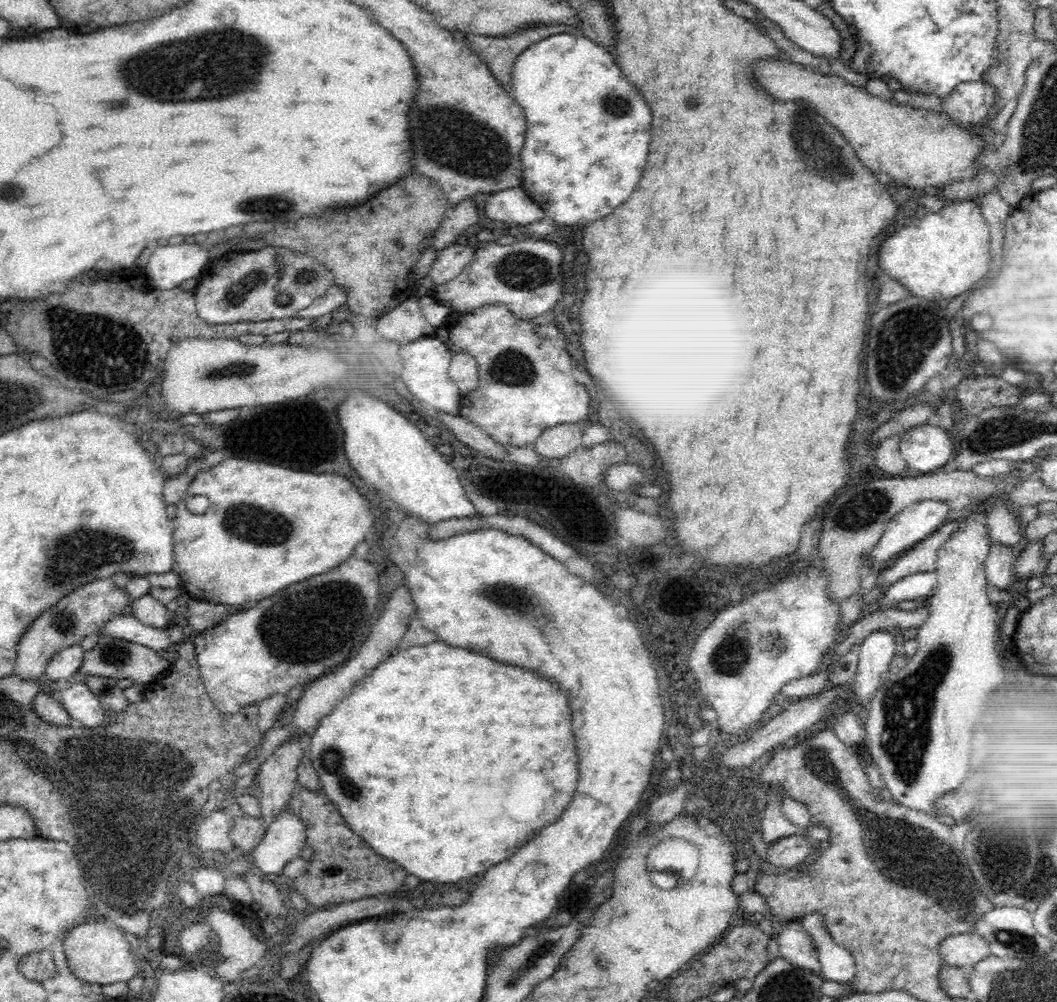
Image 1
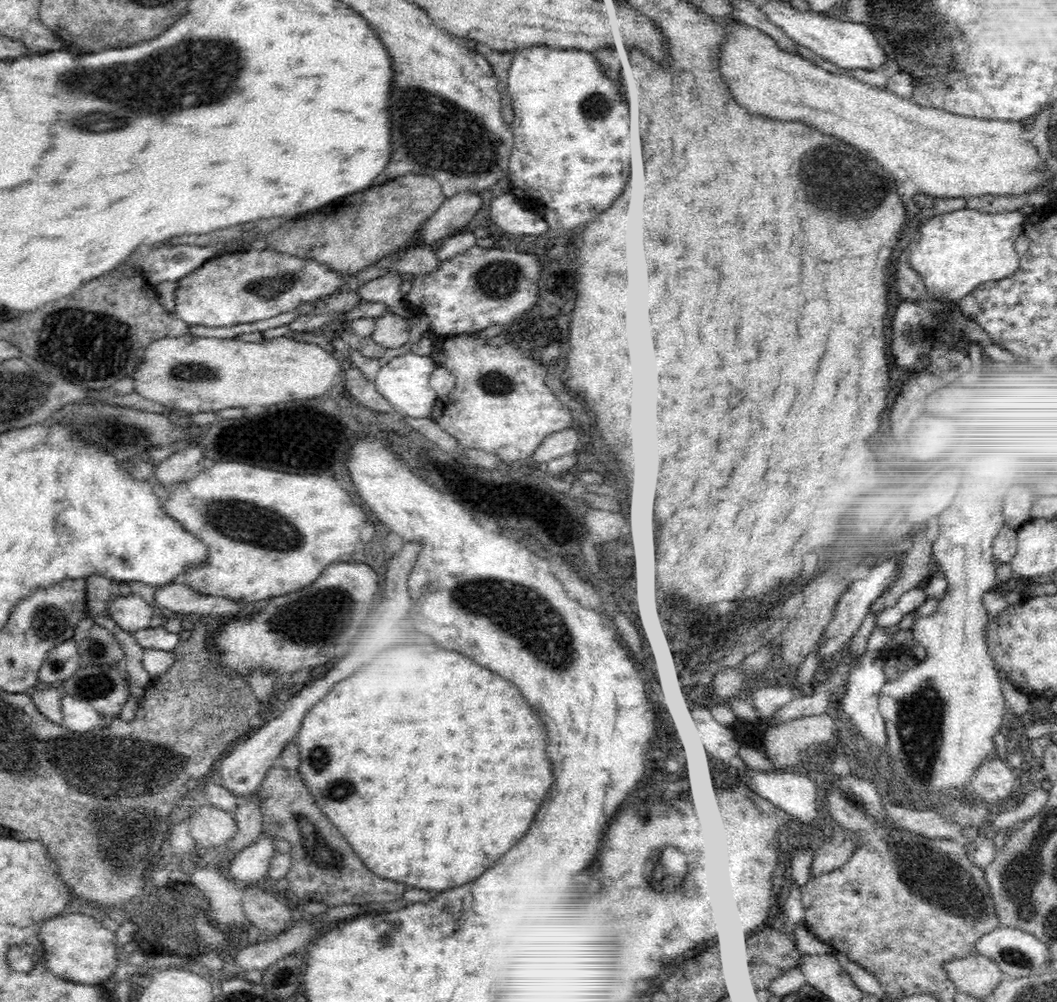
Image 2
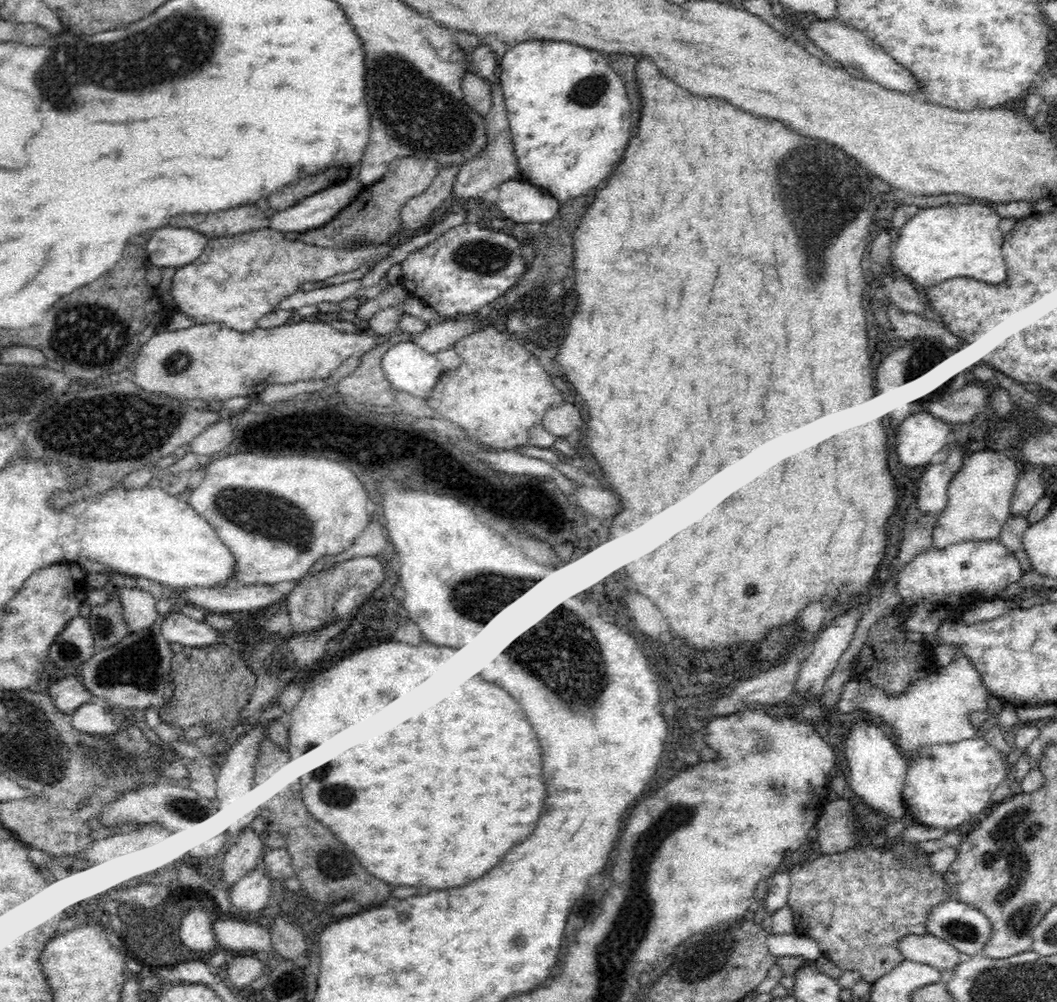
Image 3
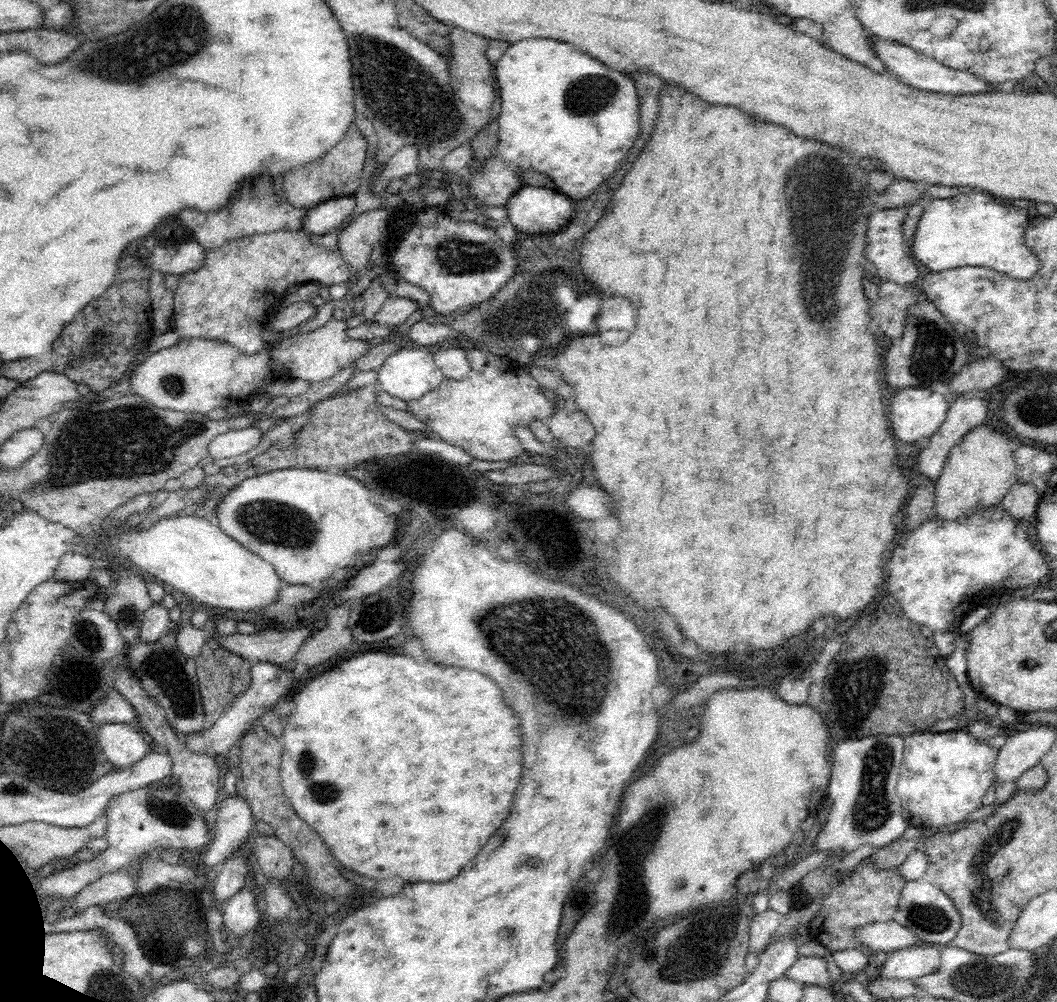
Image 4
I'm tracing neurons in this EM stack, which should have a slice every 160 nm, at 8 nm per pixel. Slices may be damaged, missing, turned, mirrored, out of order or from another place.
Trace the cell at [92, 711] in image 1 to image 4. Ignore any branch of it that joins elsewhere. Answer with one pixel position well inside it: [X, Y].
[123, 745]

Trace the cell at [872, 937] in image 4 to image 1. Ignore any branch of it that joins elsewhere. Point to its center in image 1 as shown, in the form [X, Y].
[964, 951]

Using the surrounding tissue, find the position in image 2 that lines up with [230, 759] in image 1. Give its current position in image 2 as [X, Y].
[222, 758]

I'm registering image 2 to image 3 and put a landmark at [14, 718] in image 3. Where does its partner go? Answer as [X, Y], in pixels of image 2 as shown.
[5, 726]

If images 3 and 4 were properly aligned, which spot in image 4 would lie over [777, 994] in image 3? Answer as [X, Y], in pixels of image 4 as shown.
[767, 986]

